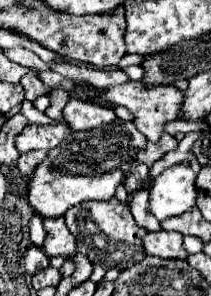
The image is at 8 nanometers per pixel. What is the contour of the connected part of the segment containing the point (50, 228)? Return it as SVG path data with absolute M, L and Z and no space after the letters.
M55 218L55 220L45 220L45 242L41 244L41 250L47 256L63 256L63 258L71 258L77 250L75 246L75 238L71 236L69 228L65 226L63 218Z

